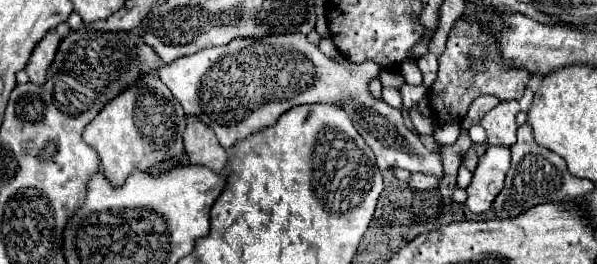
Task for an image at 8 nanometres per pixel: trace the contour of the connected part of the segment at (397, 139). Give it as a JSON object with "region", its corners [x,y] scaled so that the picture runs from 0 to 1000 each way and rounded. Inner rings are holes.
{"region":[[[494,121],[387,152],[387,167],[377,174],[343,182],[320,212],[307,212],[283,250],[270,250],[266,288],[300,379],[310,432],[347,470],[377,568],[397,530],[461,470],[484,409],[534,386],[568,402],[588,439],[598,500],[621,553],[638,644],[678,636],[685,652],[739,674],[742,629],[735,576],[719,576],[705,530],[678,485],[672,417],[655,409],[618,348],[618,303],[635,288],[638,265],[642,250],[628,235],[588,242],[588,227],[578,220],[575,235],[548,220],[511,129]]]}

